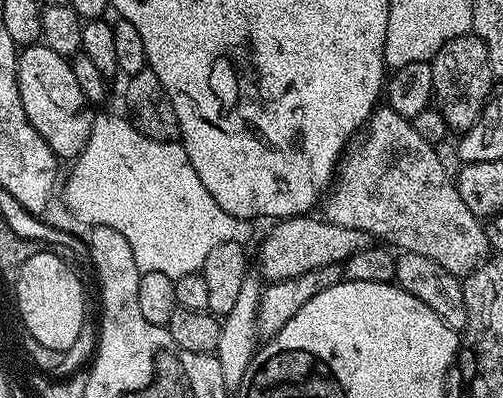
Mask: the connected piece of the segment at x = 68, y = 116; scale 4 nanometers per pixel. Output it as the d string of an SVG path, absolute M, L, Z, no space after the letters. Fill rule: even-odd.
M42 43L20 48L17 56L19 58L17 63L17 87L21 95L21 107L25 107L25 115L29 119L29 123L33 123L37 135L41 135L41 139L45 139L45 143L49 143L49 147L54 151L56 157L60 159L78 157L82 149L89 143L93 107L85 99L85 95L81 92L81 86L77 84L77 79L73 76L73 67L70 60L57 55L57 51L53 51Z

